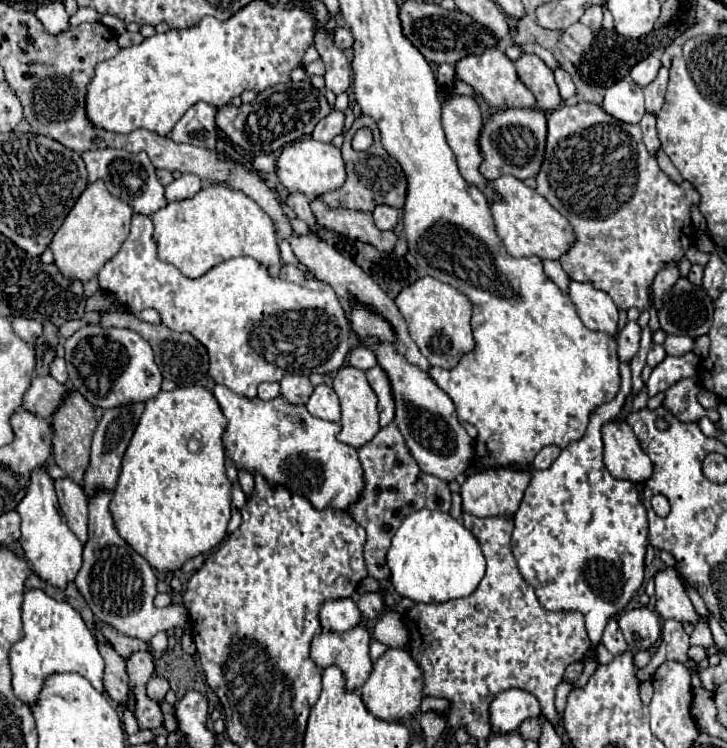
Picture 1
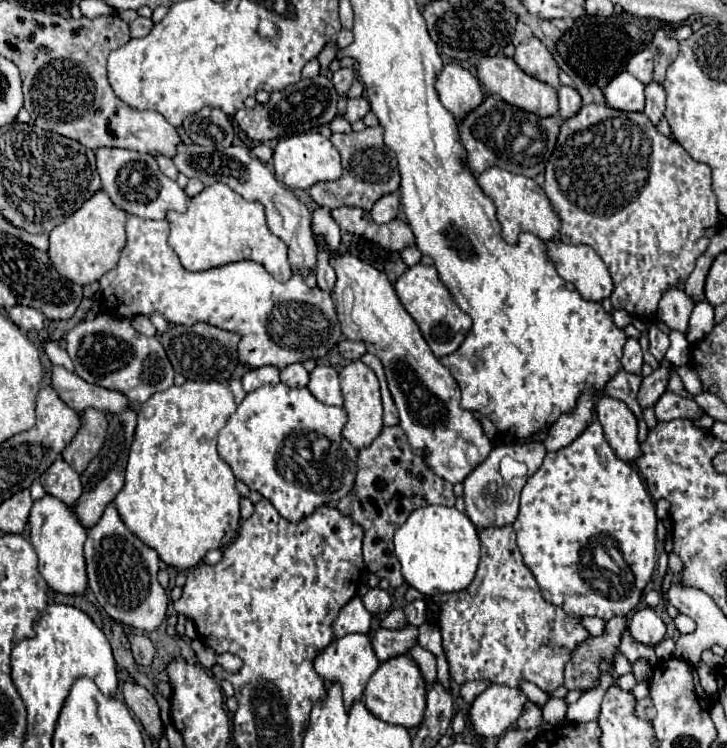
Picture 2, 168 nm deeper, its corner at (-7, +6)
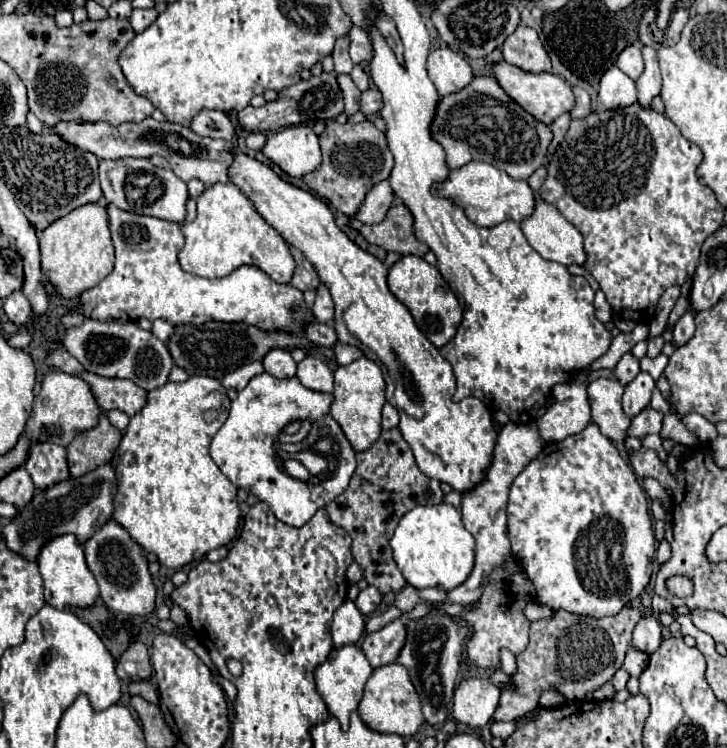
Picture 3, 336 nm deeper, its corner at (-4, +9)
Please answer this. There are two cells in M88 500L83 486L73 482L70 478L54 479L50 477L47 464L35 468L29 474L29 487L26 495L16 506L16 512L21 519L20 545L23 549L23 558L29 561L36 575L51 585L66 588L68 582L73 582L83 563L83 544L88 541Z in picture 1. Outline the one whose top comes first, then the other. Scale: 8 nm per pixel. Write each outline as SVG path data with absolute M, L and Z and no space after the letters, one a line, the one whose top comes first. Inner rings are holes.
M47 464L35 468L29 474L29 487L26 495L16 506L16 512L21 519L20 545L23 549L23 558L29 561L30 566L36 575L39 575L43 581L48 581L51 585L60 588L66 588L68 582L73 582L78 570L83 563L83 543L72 533L70 527L65 522L61 514L60 505L57 498L55 479L50 477Z
M70 478L55 479L56 493L61 514L66 524L78 539L86 544L88 541L88 500L83 486L73 482Z

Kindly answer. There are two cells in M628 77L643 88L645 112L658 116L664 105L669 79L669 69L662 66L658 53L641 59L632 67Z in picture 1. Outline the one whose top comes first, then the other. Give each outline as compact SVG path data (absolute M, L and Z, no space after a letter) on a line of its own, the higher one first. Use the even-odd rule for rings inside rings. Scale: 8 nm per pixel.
M653 53L646 59L641 59L632 67L629 78L632 78L633 83L641 88L647 87L652 80L656 79L660 68L663 67L658 53Z
M661 67L656 79L652 80L647 87L643 88L645 97L645 112L658 116L658 112L664 105L667 84L669 79L669 69Z

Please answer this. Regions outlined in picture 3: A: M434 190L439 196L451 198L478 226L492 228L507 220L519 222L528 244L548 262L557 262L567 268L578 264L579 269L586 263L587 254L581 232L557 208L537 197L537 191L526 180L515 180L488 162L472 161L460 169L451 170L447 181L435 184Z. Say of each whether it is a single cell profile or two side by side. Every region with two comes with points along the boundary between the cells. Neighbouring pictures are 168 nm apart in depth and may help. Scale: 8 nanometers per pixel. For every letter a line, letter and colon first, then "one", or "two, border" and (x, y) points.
A: two, border (536, 196), (532, 213), (521, 223)

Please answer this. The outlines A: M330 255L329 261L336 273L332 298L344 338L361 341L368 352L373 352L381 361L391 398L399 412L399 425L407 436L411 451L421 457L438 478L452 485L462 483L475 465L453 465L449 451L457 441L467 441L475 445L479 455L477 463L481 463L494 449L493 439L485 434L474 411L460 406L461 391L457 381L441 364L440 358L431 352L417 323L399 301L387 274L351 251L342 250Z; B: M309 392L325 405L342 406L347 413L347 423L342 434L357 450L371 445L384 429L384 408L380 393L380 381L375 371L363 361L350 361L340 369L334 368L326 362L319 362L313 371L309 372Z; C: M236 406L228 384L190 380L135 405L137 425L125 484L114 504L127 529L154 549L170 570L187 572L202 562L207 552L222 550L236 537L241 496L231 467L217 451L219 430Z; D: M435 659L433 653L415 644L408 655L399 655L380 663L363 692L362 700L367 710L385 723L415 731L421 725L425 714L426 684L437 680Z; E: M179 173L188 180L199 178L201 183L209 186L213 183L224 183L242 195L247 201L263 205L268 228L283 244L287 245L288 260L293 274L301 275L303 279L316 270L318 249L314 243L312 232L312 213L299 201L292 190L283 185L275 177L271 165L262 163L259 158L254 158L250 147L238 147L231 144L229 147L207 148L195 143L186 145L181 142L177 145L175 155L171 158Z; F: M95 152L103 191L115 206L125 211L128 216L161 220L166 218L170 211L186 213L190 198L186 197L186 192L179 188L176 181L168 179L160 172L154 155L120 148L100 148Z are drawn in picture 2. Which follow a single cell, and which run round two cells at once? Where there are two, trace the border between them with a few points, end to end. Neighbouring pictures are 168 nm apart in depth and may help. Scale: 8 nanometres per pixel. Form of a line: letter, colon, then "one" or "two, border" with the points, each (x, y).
A: one
B: two, border (339, 369), (337, 376), (339, 378), (342, 406)
C: one
D: two, border (408, 653), (418, 666), (426, 683)
E: one
F: one

